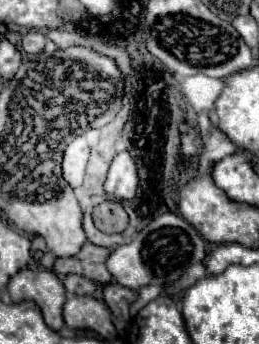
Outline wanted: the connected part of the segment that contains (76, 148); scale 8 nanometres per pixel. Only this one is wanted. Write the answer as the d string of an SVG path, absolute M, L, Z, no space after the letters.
M75 138L63 154L63 178L71 188L79 188L85 178L85 166L89 160L89 146L83 138Z

